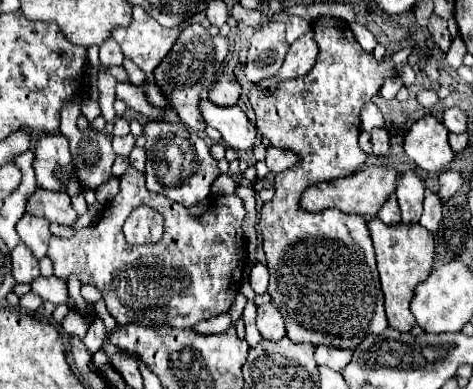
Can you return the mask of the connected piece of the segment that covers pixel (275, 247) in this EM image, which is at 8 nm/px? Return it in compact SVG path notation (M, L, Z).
M337 18L315 20L313 32L319 46L319 56L317 64L311 68L307 76L283 80L273 96L259 94L255 86L251 86L249 90L249 102L257 114L255 124L259 128L259 134L267 138L271 146L291 148L301 156L301 162L297 166L275 176L275 196L261 208L259 230L263 234L263 250L271 274L267 292L271 294L271 302L283 314L287 336L293 342L299 344L305 342L313 346L327 344L335 348L355 348L365 336L381 334L387 328L383 294L375 268L375 254L367 230L367 220L359 214L345 214L336 208L328 208L323 214L303 212L299 208L299 198L307 186L315 182L349 176L365 164L367 154L359 148L359 128L361 128L359 112L363 104L369 102L379 92L385 78L397 76L401 72L409 54L403 48L397 54L393 54L391 60L379 62L373 58L373 54L365 52L359 46L353 32L347 32L347 24Z

